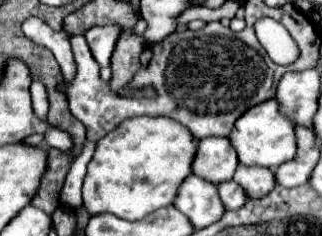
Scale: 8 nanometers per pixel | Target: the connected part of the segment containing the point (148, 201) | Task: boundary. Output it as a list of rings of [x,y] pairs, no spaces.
[[[139,116],[123,120],[97,142],[83,182],[83,206],[89,214],[109,212],[123,220],[141,220],[173,202],[179,182],[191,174],[195,150],[191,132],[171,118]]]

